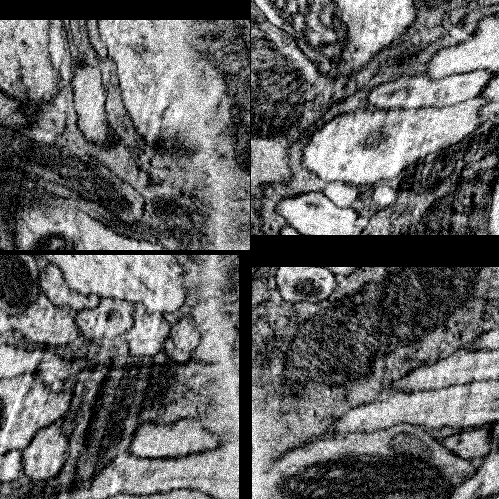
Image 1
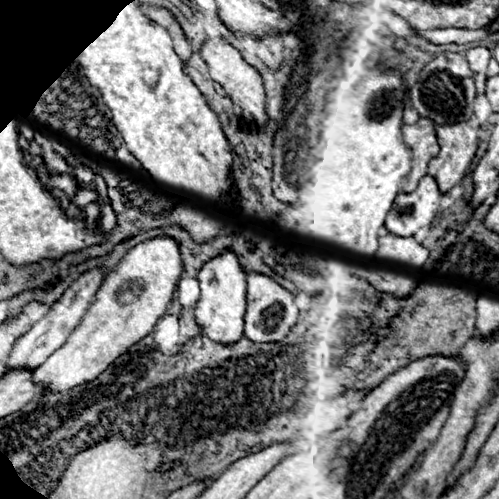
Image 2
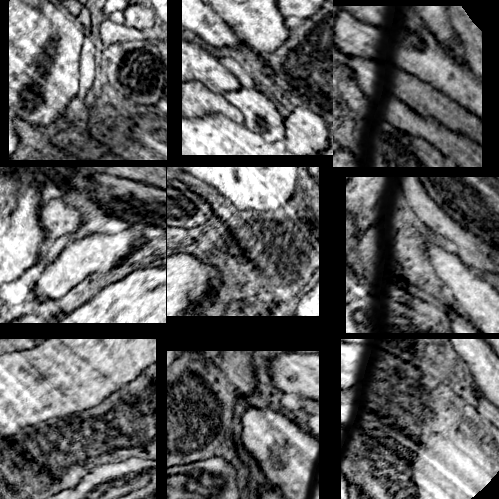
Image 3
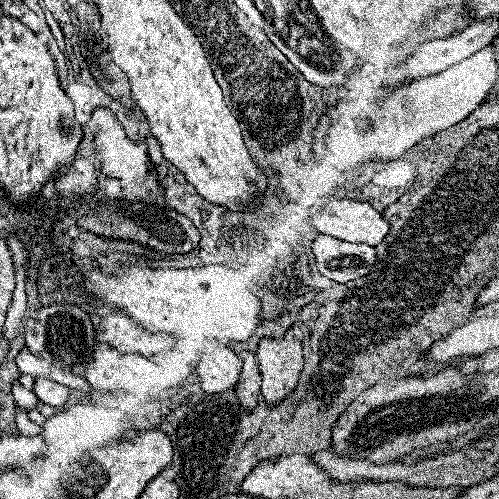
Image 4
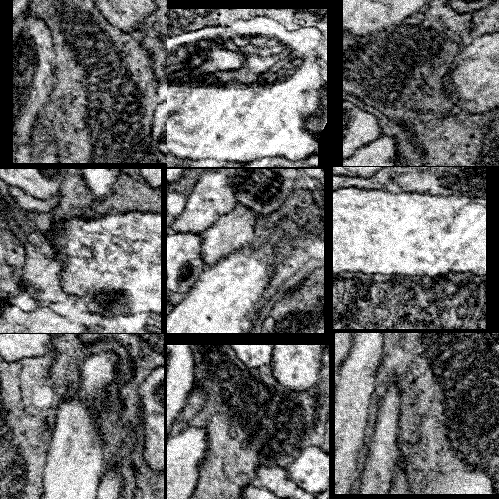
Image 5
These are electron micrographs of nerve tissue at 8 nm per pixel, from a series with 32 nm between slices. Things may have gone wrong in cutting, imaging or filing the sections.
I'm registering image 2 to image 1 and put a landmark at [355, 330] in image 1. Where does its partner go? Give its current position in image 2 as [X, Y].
[280, 378]

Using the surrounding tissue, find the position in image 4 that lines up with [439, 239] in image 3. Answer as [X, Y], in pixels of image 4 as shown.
[413, 372]

